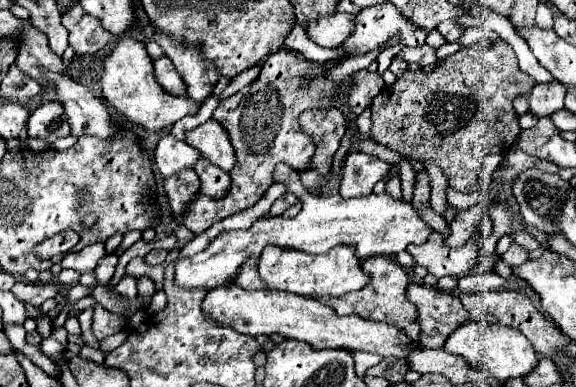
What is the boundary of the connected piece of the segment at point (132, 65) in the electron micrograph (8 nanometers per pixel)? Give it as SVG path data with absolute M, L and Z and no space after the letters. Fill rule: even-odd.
M125 37L117 43L117 47L111 51L111 55L105 57L103 63L103 75L101 75L103 95L105 99L117 109L119 115L123 115L129 123L141 125L149 131L161 131L171 127L175 121L179 121L185 115L195 115L201 103L191 101L189 97L173 97L169 95L153 75L153 61L141 41L135 41L131 37Z

